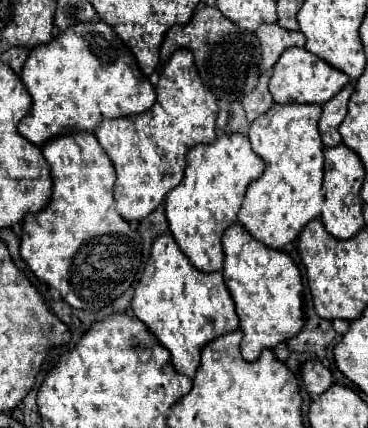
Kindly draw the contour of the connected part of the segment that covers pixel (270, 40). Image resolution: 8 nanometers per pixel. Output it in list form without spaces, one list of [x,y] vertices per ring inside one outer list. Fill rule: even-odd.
[[[263,24],[255,30],[255,34],[259,36],[261,50],[263,50],[263,58],[259,64],[261,70],[273,68],[273,64],[279,60],[283,50],[291,46],[299,46],[299,48],[305,46],[305,36],[301,32],[289,32],[279,24]]]

